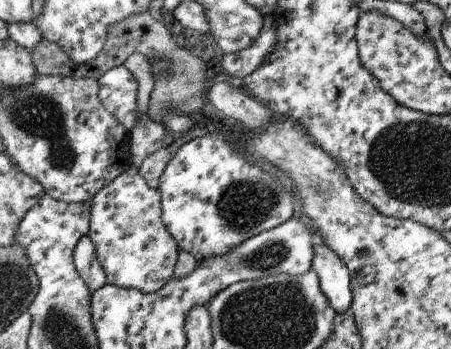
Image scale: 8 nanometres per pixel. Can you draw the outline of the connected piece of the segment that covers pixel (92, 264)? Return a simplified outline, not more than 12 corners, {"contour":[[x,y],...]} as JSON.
{"contour":[[89,236],[77,247],[77,269],[95,293],[108,283]]}

